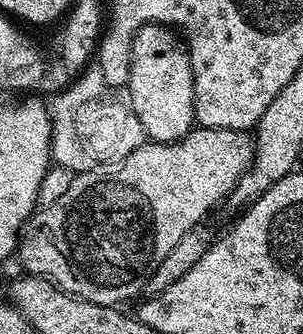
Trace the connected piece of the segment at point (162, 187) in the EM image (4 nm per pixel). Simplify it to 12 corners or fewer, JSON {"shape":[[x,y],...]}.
{"shape":[[196,127],[75,174],[18,238],[23,272],[139,298],[252,166]]}

